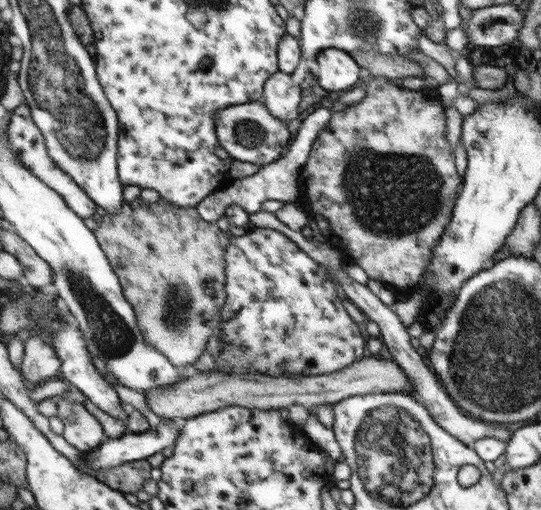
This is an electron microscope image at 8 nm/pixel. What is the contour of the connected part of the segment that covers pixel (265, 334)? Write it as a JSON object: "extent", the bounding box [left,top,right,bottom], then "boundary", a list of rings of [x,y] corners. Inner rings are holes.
{"extent":[219,227,365,377],"boundary":[[[255,227],[245,232],[244,236],[233,236],[227,244],[227,281],[226,281],[226,302],[227,311],[223,311],[223,331],[221,337],[225,341],[223,352],[219,356],[219,367],[225,369],[228,373],[247,371],[257,371],[259,374],[268,377],[280,377],[283,374],[302,374],[303,376],[315,376],[329,374],[342,370],[344,367],[351,366],[357,359],[361,359],[361,355],[365,353],[365,341],[361,337],[361,331],[357,327],[357,323],[347,315],[343,301],[335,289],[335,283],[331,281],[331,275],[327,273],[325,266],[321,267],[319,263],[313,261],[307,253],[303,253],[293,241],[289,241],[283,233],[278,230],[265,229],[265,227]]]}

